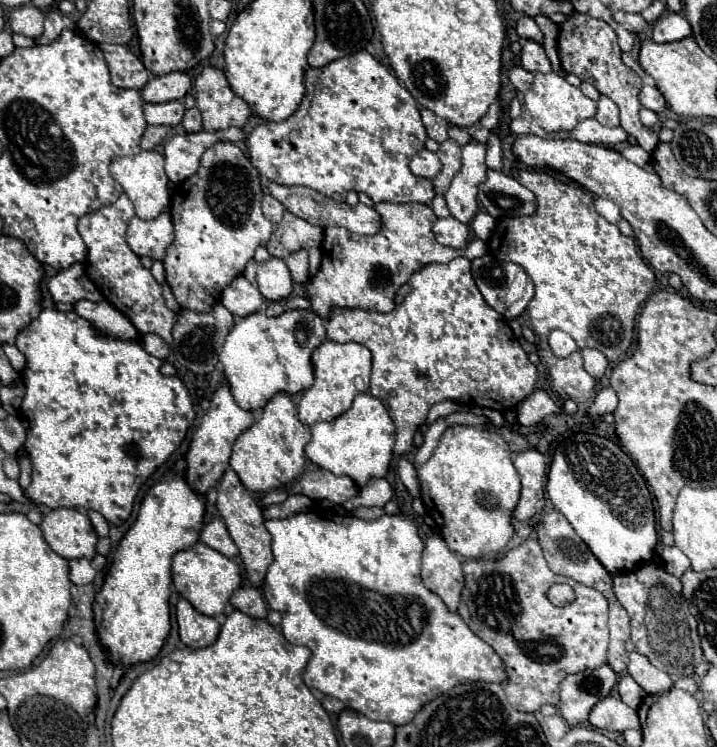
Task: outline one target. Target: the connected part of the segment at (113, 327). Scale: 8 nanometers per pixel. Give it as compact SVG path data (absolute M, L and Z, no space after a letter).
M81 300L75 304L75 312L81 318L93 322L93 326L97 326L97 330L101 330L101 334L109 334L111 338L125 338L125 340L139 338L139 332L129 322L129 318L125 318L125 314L121 314L107 300L103 300L103 302Z

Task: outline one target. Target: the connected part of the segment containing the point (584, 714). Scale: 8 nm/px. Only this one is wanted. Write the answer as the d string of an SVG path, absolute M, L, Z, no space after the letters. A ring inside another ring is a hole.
M603 664L597 670L583 670L569 674L561 682L561 716L571 724L583 724L589 720L589 710L607 698L611 688L617 682L617 674L609 664Z

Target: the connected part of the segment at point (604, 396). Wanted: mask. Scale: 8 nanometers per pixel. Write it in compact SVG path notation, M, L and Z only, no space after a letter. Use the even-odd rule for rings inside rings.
M601 388L597 398L593 400L593 406L589 410L591 416L597 416L597 414L605 414L605 412L613 412L615 406L617 406L617 396L615 396L615 404L613 404L613 396L615 390L613 388Z

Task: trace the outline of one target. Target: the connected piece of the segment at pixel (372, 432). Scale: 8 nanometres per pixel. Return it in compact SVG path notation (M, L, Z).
M357 394L355 400L353 400L353 406L349 408L349 412L341 414L339 418L331 420L331 422L317 422L317 424L311 426L311 442L307 444L305 454L313 464L317 464L321 468L325 468L325 470L329 470L337 476L353 478L353 482L357 482L357 486L361 488L371 478L387 476L385 472L390 468L394 444L395 426L391 426L391 418L389 418L385 406L377 398L373 398L371 394Z

